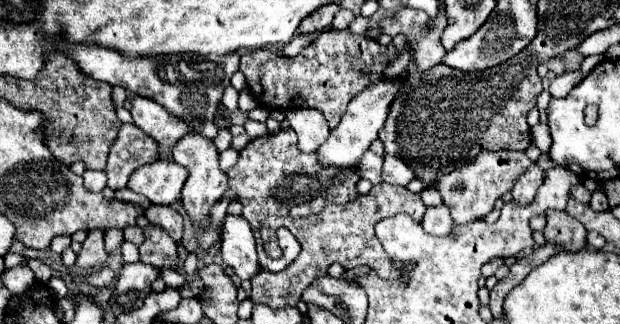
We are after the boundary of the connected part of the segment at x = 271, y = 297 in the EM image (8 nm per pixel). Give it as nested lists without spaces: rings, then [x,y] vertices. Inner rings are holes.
[[[386,182],[372,186],[372,190],[364,196],[358,196],[352,202],[346,204],[330,204],[326,206],[318,216],[308,216],[308,218],[292,218],[292,216],[268,216],[264,218],[264,224],[260,228],[262,234],[262,242],[264,242],[264,250],[268,256],[271,253],[277,253],[278,241],[276,238],[276,230],[280,226],[288,228],[300,242],[302,250],[296,256],[296,260],[282,272],[270,272],[266,268],[260,268],[260,272],[256,276],[252,276],[252,294],[250,300],[254,304],[266,304],[270,308],[284,308],[284,306],[296,306],[302,290],[316,278],[316,276],[324,276],[328,266],[338,262],[344,270],[354,270],[360,266],[368,266],[372,270],[376,270],[380,276],[388,278],[392,276],[392,264],[388,254],[384,252],[374,226],[376,222],[380,222],[382,218],[390,218],[398,212],[408,212],[412,214],[414,220],[422,220],[424,214],[424,204],[420,200],[420,194],[410,192],[404,186],[390,186]],[[354,234],[362,234],[354,240]]]

